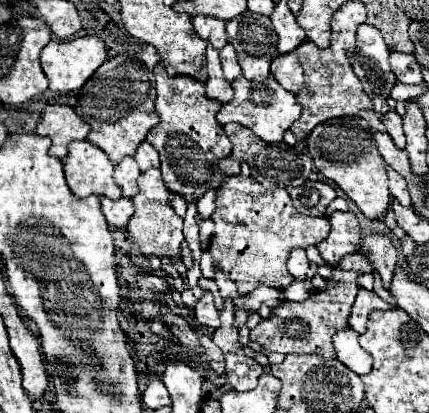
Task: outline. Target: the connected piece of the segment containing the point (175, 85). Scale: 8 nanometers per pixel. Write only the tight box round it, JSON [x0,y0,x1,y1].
[147,64,233,202]

